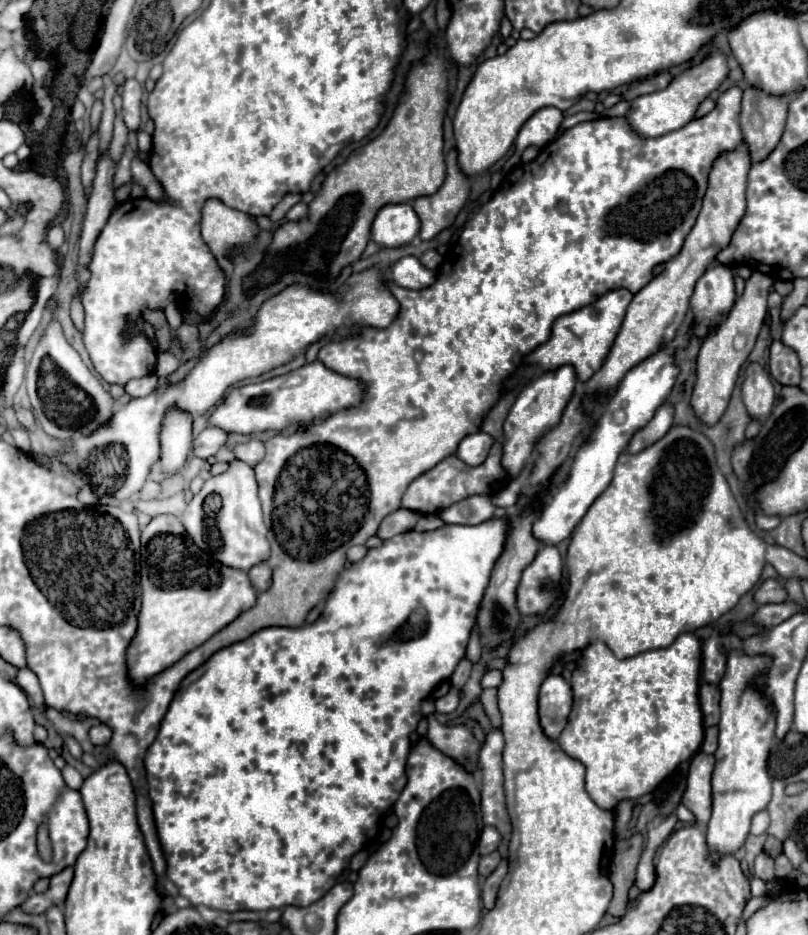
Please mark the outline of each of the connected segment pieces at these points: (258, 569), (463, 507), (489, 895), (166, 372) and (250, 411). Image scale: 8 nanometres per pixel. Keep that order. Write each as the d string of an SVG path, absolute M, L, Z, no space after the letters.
M262 562L262 564L254 566L254 568L248 572L248 578L250 578L250 582L252 582L252 586L254 586L256 592L264 592L264 590L270 588L272 570L270 570L270 566L268 566L266 562Z
M480 494L452 504L440 514L440 518L446 524L482 524L492 518L494 510L496 506L492 504L492 498Z
M502 858L502 862L498 864L498 868L486 878L484 882L484 888L482 888L482 904L486 910L490 910L494 906L494 900L496 900L496 892L498 892L498 886L502 882L502 878L506 876L506 870L508 870L508 860Z
M164 352L164 354L158 354L158 362L156 362L156 370L154 372L156 372L156 376L166 378L178 368L178 364L180 364L178 356L174 356L170 352Z
M320 360L304 364L298 370L292 370L284 376L276 376L266 382L246 384L240 388L232 388L226 398L208 414L208 424L216 426L224 432L282 432L294 420L298 424L310 424L310 418L318 418L324 414L334 414L342 408L358 404L362 400L364 386L358 380L340 376L328 370Z

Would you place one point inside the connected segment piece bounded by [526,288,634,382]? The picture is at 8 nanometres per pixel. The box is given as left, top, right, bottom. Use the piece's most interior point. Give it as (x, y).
(582, 339)

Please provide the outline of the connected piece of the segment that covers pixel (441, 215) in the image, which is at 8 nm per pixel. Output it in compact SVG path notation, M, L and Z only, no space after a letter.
M450 150L446 156L446 180L432 196L414 200L414 210L420 216L420 238L432 240L444 228L452 226L456 214L470 196L470 178L458 166L458 152Z

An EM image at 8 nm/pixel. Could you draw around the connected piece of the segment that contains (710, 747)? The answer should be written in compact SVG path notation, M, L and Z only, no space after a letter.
M710 726L706 728L706 736L702 742L702 750L706 754L714 754L714 750L718 748L718 726Z

